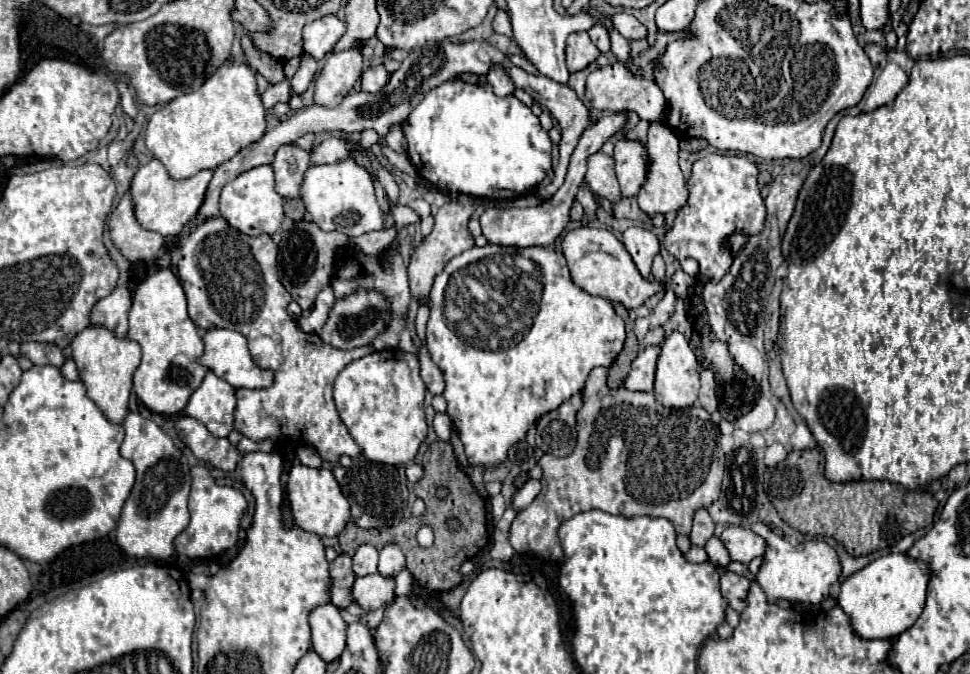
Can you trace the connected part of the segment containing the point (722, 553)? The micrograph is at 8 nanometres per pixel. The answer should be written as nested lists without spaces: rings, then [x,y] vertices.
[[[715,535],[705,543],[705,551],[709,555],[709,563],[713,563],[715,567],[727,567],[729,561],[731,561],[729,551],[725,551],[725,545]]]

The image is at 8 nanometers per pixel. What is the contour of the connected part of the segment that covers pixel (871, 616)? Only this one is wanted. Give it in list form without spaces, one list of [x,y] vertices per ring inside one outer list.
[[[905,553],[883,555],[841,583],[837,605],[849,615],[853,631],[861,639],[891,639],[919,619],[925,607],[929,575],[925,563],[909,559]]]

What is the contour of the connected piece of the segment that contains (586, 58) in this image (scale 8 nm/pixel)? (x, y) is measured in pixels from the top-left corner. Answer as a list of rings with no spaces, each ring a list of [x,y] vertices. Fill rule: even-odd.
[[[587,31],[571,33],[567,37],[567,69],[571,73],[585,69],[599,57],[599,49],[591,43]]]

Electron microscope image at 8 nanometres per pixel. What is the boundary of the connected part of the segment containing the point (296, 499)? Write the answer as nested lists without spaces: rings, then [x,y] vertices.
[[[293,465],[293,469],[289,471],[287,495],[295,525],[299,525],[303,531],[317,533],[321,537],[337,537],[345,529],[349,521],[349,501],[343,497],[331,469],[311,469],[305,465]]]

